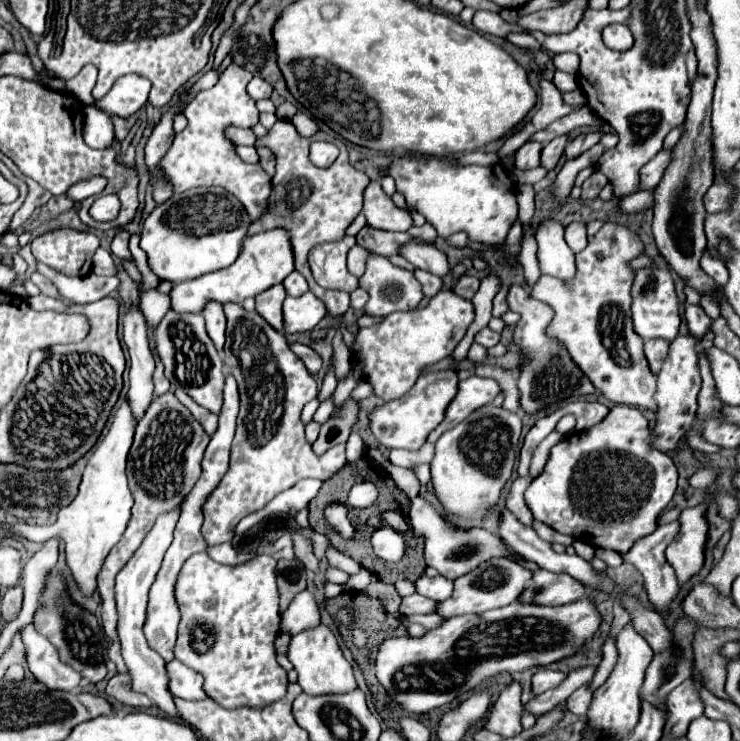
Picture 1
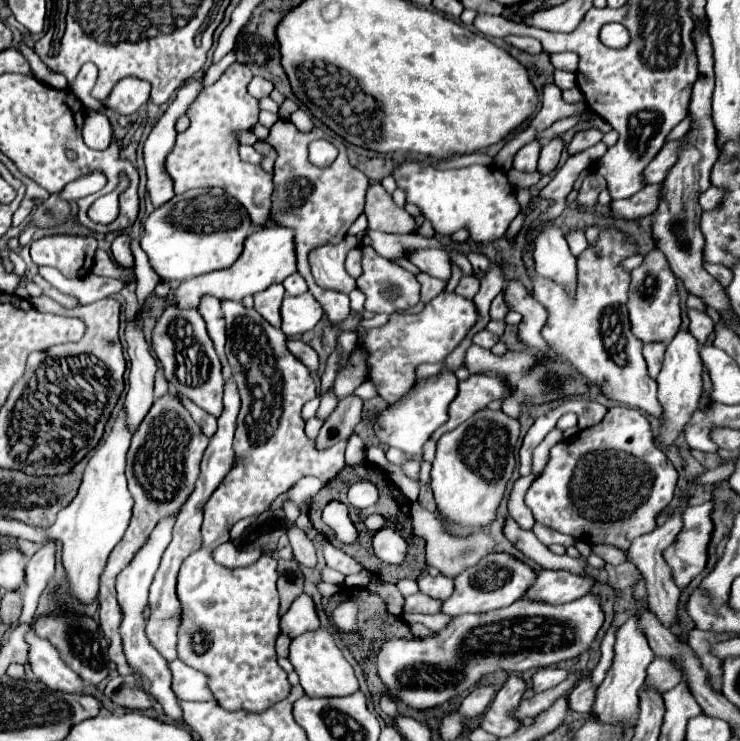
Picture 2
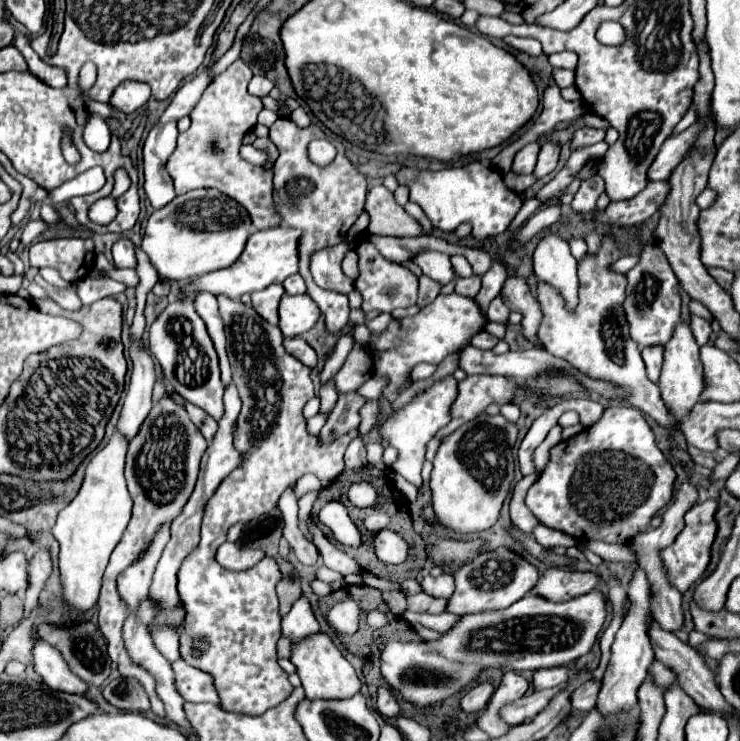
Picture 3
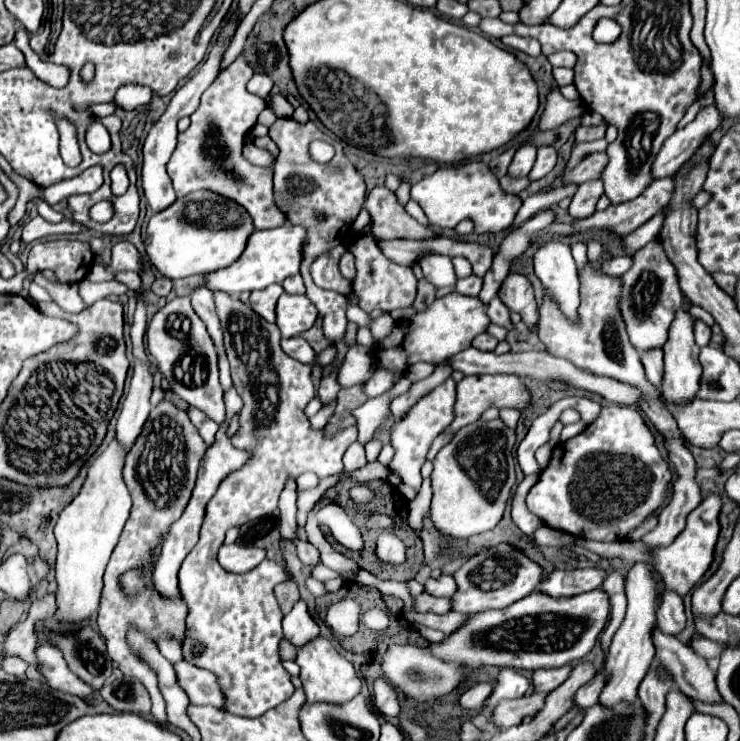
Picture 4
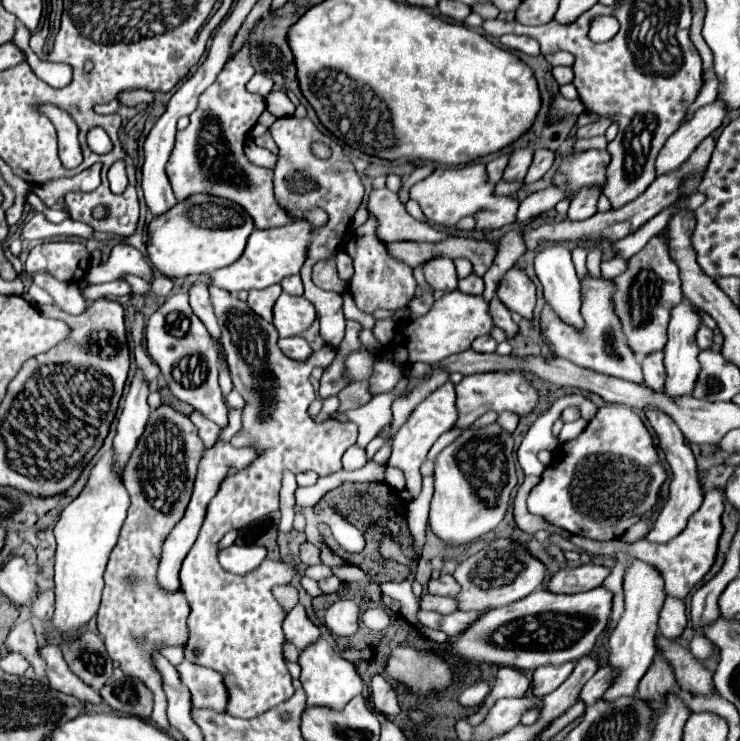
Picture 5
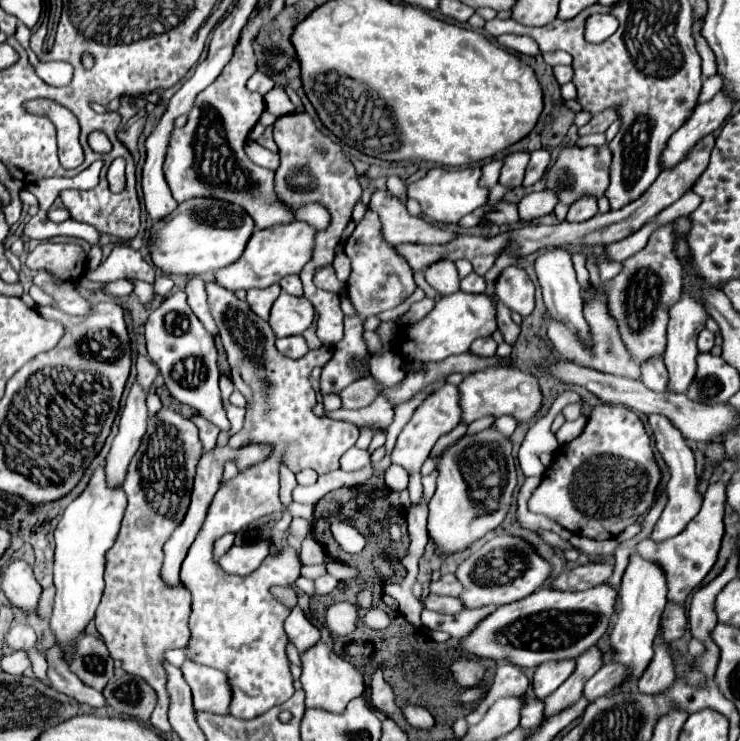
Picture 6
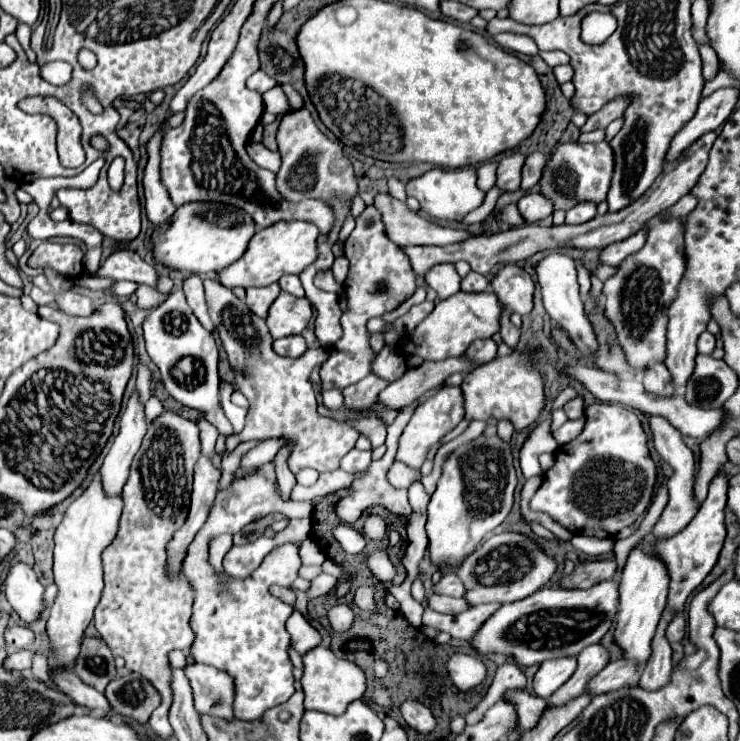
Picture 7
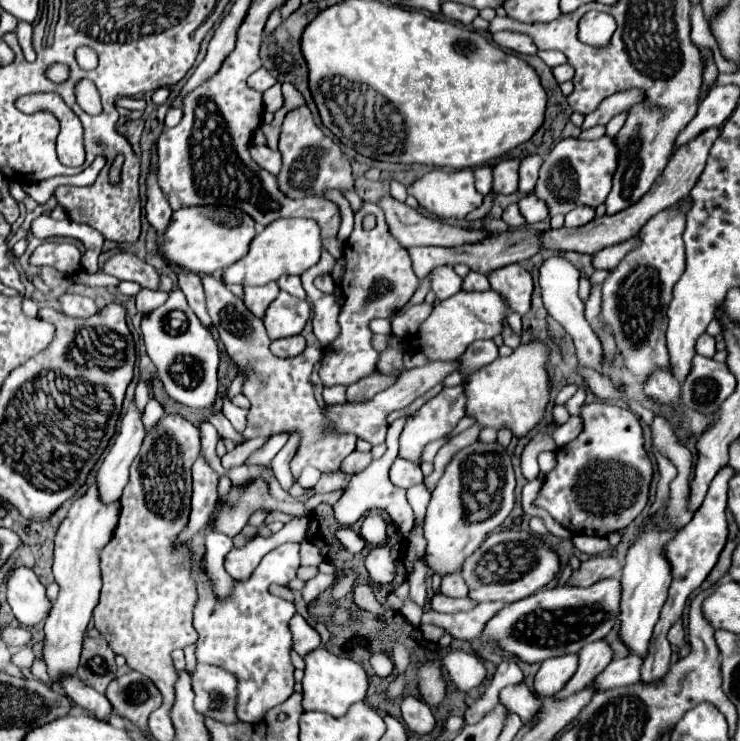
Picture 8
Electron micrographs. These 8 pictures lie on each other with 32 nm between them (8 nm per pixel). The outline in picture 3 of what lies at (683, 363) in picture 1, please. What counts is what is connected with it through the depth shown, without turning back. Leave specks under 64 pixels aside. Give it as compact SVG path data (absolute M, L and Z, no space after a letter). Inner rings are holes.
M680 320L680 324L674 330L672 340L664 346L664 366L662 366L662 374L658 380L658 388L660 388L660 398L664 400L672 420L676 420L676 430L680 426L680 420L684 420L684 416L688 416L688 412L694 408L694 404L700 400L700 392L702 392L702 364L700 364L700 354L698 354L700 346L696 344L690 326Z

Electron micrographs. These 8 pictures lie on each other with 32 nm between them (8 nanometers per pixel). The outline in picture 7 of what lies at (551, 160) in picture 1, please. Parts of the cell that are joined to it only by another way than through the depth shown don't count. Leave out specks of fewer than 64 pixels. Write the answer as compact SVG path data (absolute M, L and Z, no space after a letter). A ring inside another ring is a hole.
M532 152L524 164L522 170L522 190L530 190L538 180L540 180L540 172L544 170L548 156L544 152Z

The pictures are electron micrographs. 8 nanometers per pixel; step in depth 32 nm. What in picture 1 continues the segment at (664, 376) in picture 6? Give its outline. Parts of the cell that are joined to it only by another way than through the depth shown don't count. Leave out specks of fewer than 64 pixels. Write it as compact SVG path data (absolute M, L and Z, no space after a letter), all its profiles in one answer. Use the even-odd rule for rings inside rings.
M648 340L648 342L644 342L644 352L646 352L646 358L650 362L652 372L660 372L664 356L668 356L668 344L670 344L668 340Z

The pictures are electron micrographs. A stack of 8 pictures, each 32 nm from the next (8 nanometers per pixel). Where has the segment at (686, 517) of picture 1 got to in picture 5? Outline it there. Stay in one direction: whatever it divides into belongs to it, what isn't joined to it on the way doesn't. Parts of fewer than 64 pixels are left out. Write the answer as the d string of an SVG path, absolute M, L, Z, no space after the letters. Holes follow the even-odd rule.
M718 488L708 490L708 494L704 496L704 502L700 506L700 510L696 510L692 514L692 518L688 520L688 526L668 544L652 544L648 540L638 540L638 542L622 542L622 540L610 540L610 542L598 542L598 540L588 540L582 536L572 536L570 542L590 554L596 556L616 556L618 552L624 552L628 556L628 560L644 560L648 564L652 564L654 568L658 568L658 572L664 578L666 584L666 592L670 596L676 596L680 600L686 598L686 594L704 578L704 574L710 570L710 566L714 564L716 558L716 550L718 550L718 538L722 534L722 510L724 510L724 502L722 502L722 492Z

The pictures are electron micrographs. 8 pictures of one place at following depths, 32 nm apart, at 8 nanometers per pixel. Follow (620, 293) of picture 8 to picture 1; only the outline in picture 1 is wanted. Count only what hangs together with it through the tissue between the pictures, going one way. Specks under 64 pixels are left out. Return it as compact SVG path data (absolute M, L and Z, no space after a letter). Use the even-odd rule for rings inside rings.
M660 258L654 260L656 268L654 270L638 270L636 280L632 286L632 320L634 320L634 330L636 334L642 336L642 340L652 340L652 338L664 338L664 340L674 340L678 336L680 328L680 316L678 316L678 298L674 290L674 280L670 276L668 264Z

